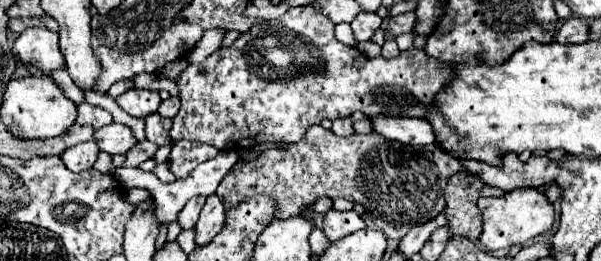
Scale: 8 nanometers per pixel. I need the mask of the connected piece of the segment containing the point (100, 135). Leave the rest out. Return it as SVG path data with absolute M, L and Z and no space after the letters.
M110 123L102 129L96 129L94 141L98 143L100 151L106 151L110 155L126 153L130 147L136 145L136 137L128 125L122 123Z

